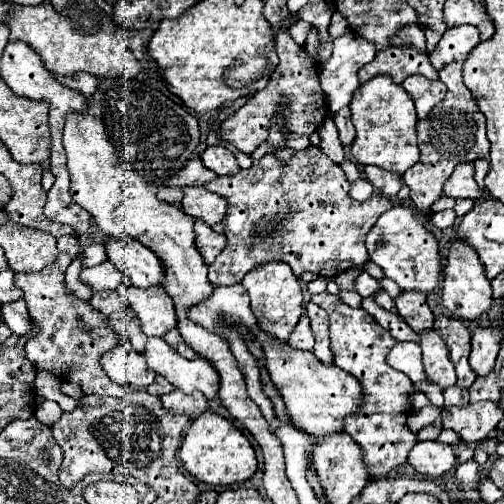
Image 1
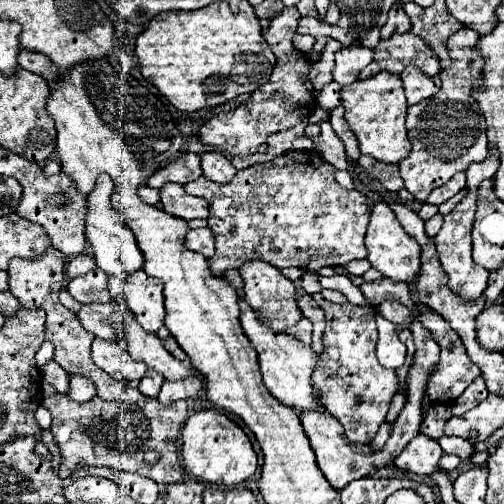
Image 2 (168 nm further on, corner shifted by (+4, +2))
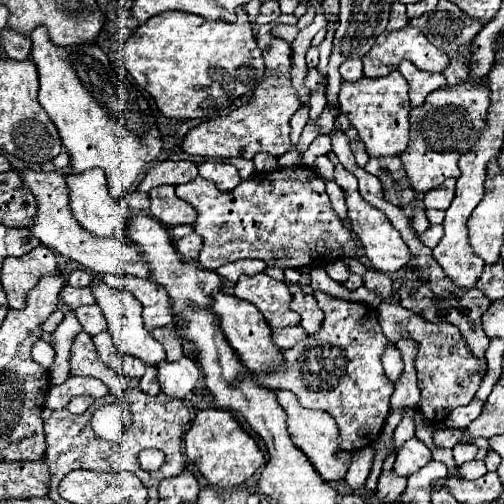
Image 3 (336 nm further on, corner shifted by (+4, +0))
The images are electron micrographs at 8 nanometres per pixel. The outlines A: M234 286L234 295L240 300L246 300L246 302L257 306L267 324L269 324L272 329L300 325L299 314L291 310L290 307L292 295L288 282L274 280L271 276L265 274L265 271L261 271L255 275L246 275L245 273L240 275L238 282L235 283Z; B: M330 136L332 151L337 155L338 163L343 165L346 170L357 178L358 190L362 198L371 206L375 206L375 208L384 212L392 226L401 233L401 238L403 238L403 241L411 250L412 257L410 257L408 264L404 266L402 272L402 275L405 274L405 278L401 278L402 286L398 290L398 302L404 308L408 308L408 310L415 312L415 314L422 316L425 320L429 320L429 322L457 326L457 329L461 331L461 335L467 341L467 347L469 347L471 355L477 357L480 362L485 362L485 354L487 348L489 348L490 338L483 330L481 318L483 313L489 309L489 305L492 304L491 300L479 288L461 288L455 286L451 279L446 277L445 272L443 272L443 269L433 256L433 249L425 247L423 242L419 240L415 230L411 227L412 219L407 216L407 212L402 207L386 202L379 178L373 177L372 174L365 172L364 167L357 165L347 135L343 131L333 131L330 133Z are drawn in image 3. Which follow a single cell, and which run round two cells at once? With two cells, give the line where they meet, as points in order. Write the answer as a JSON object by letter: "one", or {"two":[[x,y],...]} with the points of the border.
{"A":"one","B":"one"}

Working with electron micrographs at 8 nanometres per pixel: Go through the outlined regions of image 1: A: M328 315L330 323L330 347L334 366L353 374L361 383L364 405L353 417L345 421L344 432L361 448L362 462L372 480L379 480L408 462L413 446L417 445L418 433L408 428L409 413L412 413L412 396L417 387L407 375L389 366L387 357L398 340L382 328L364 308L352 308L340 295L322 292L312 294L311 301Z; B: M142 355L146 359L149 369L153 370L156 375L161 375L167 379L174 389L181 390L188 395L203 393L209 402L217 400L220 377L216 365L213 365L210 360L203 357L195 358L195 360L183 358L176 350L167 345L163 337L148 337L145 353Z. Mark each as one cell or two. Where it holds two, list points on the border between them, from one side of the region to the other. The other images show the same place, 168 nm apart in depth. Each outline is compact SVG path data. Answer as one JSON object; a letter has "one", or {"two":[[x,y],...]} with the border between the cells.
{"A":"one","B":"one"}

